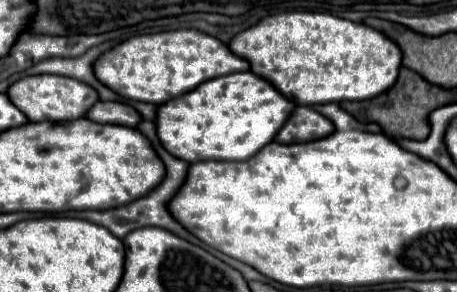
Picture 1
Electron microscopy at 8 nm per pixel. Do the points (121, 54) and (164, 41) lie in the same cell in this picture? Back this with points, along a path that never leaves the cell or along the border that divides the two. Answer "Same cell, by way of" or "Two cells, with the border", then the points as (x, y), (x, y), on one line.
Same cell, by way of (141, 40)

